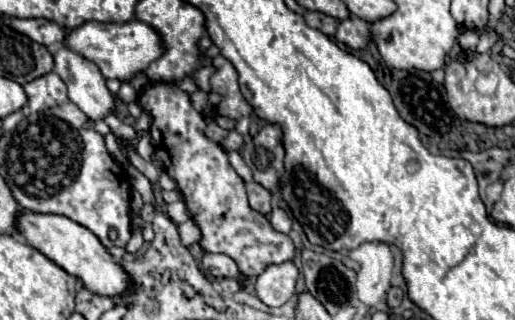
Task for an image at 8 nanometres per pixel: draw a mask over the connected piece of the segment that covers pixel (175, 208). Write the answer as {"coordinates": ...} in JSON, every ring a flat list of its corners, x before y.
{"coordinates":[[184,201,167,204,166,214,176,224,184,223,190,219]]}

